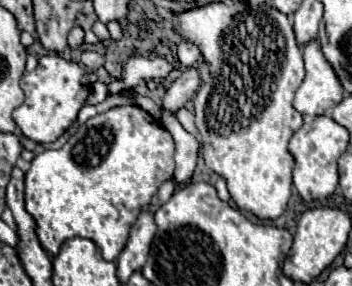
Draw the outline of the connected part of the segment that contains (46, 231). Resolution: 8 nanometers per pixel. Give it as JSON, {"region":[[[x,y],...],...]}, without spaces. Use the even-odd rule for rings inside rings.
{"region":[[[122,104],[78,126],[60,150],[34,156],[26,172],[26,210],[36,220],[36,236],[50,254],[58,254],[64,240],[82,236],[100,246],[104,260],[116,260],[140,210],[172,174],[174,140],[170,132],[146,110]]]}

